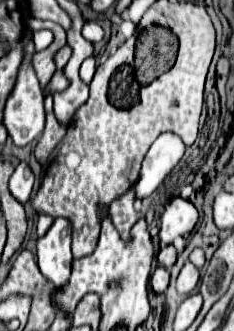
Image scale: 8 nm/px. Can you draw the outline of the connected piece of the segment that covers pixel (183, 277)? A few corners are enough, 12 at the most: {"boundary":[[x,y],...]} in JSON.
{"boundary":[[187,261],[177,277],[177,291],[189,295],[199,283],[199,269]]}

